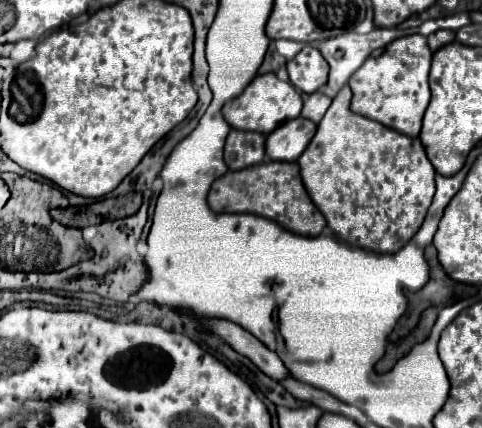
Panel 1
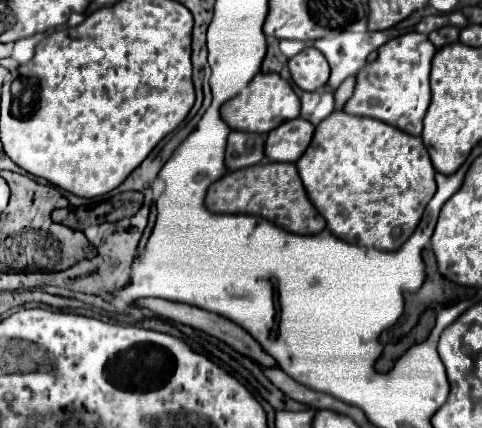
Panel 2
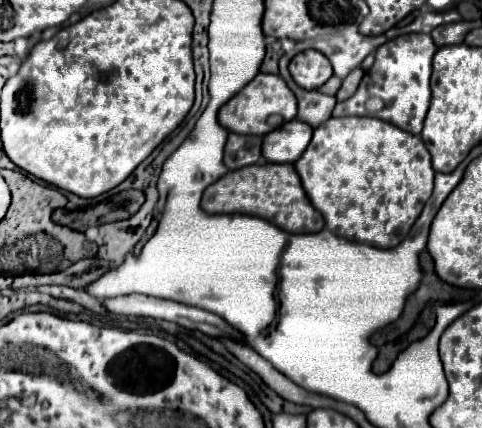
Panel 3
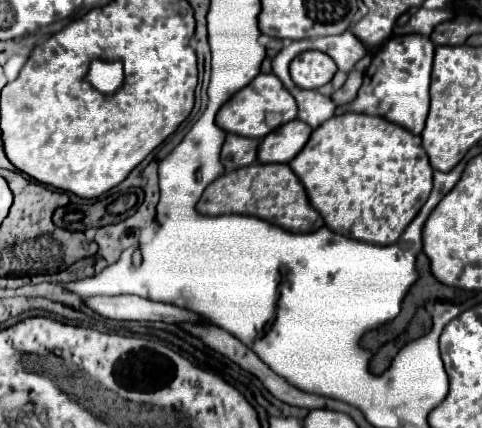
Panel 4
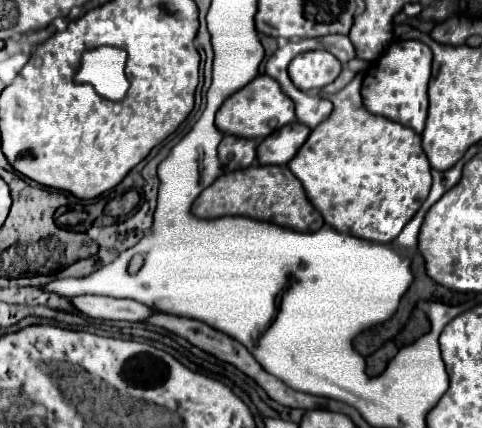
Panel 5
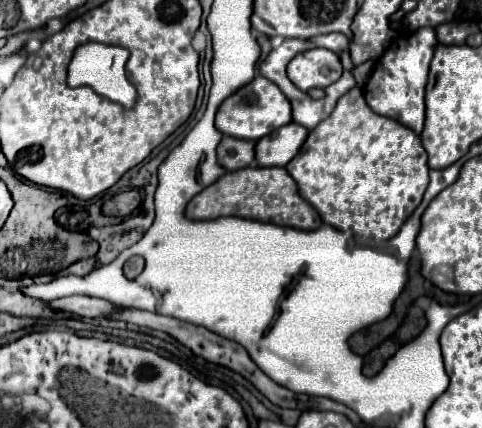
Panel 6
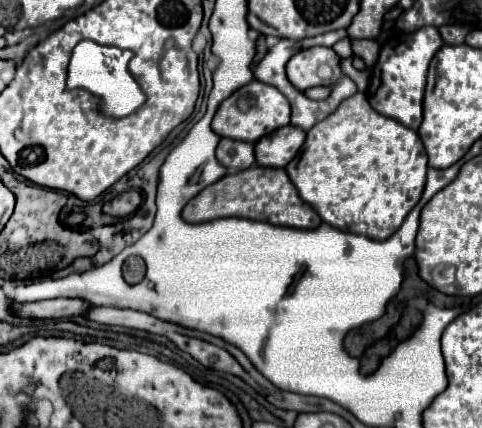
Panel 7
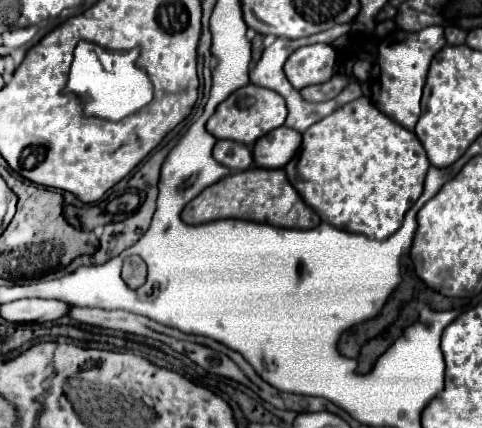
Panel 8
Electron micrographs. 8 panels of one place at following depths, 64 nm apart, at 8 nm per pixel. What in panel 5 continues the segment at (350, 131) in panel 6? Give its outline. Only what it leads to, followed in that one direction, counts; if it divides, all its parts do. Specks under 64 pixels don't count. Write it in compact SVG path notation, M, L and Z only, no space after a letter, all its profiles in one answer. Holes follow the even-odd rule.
M356 74L352 82L346 84L340 92L328 96L334 104L334 112L330 114L330 118L326 118L312 130L306 144L300 148L288 168L302 182L308 200L324 216L328 226L362 240L388 244L402 232L402 228L410 222L410 218L428 198L432 186L430 164L422 150L422 140L416 132L384 116L376 116L364 110L360 98L360 84L362 74Z

